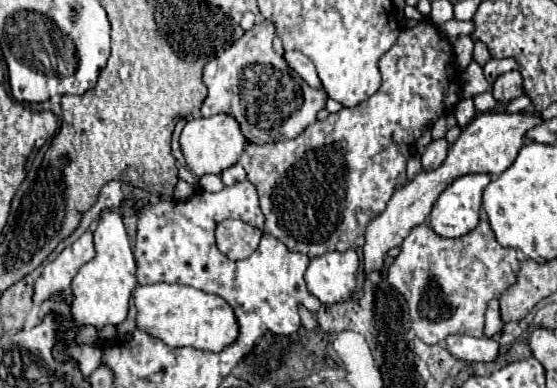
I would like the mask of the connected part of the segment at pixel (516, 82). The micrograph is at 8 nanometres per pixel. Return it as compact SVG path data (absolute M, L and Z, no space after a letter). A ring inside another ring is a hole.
M513 70L511 74L497 76L497 80L491 86L491 94L499 104L507 104L507 102L519 98L523 94L521 74L517 70Z

